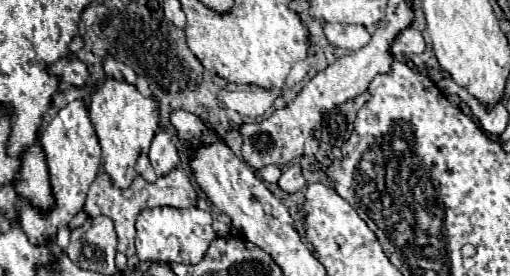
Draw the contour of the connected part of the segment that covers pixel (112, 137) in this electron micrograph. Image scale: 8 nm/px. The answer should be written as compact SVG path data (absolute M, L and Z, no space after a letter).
M106 78L104 84L98 84L94 88L96 90L90 96L88 114L102 146L104 172L110 174L110 178L118 188L128 188L136 176L134 166L138 156L148 152L150 142L158 130L158 120L160 120L158 100L154 96L140 94L134 84L116 78Z

